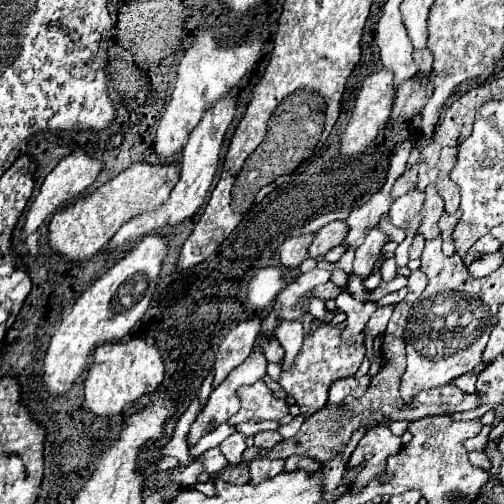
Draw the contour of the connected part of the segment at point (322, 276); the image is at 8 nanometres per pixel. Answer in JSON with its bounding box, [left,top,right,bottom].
[262,268,330,334]

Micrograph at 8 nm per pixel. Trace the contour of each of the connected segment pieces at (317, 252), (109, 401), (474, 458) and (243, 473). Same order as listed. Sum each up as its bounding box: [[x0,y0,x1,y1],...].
[[308,222,348,258],[86,338,164,416],[470,450,492,470],[218,466,250,484]]

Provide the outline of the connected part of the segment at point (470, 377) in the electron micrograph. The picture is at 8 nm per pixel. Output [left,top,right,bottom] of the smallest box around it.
[452,374,476,394]

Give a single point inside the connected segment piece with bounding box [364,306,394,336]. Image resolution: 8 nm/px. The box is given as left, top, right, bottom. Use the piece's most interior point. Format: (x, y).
(377, 325)

